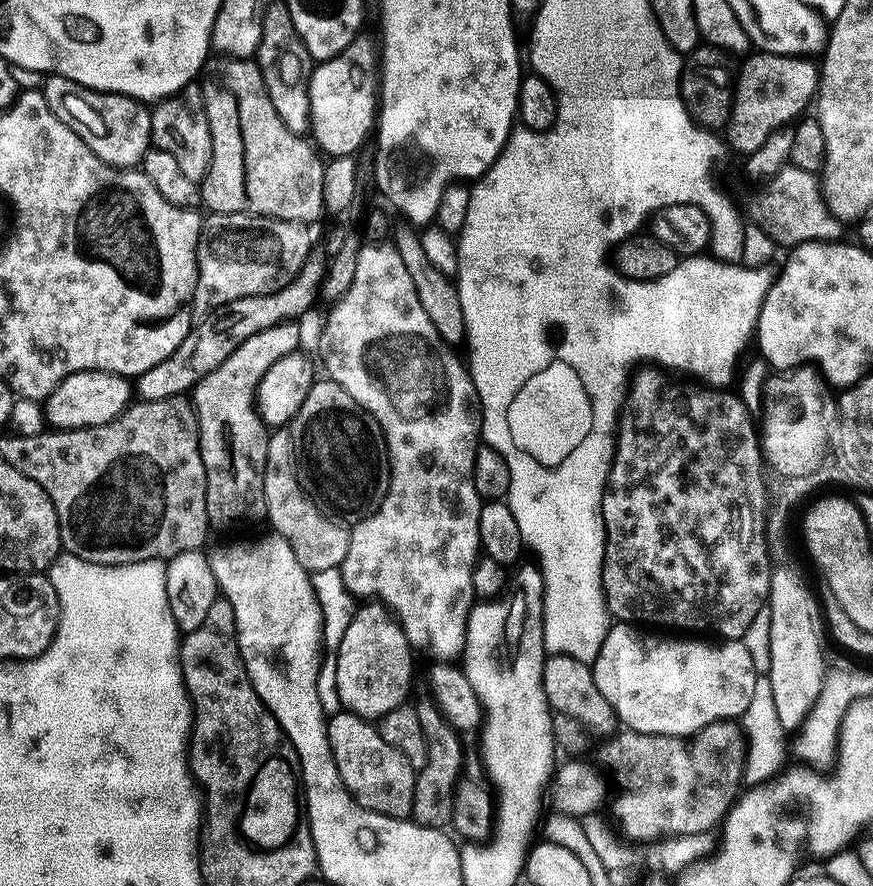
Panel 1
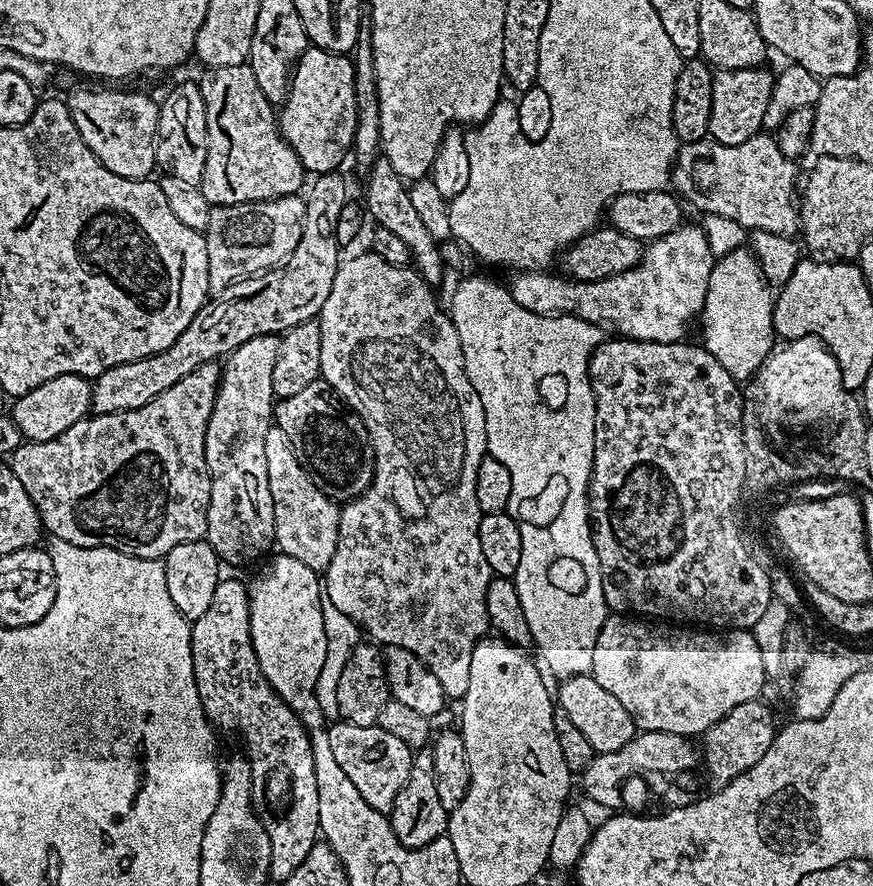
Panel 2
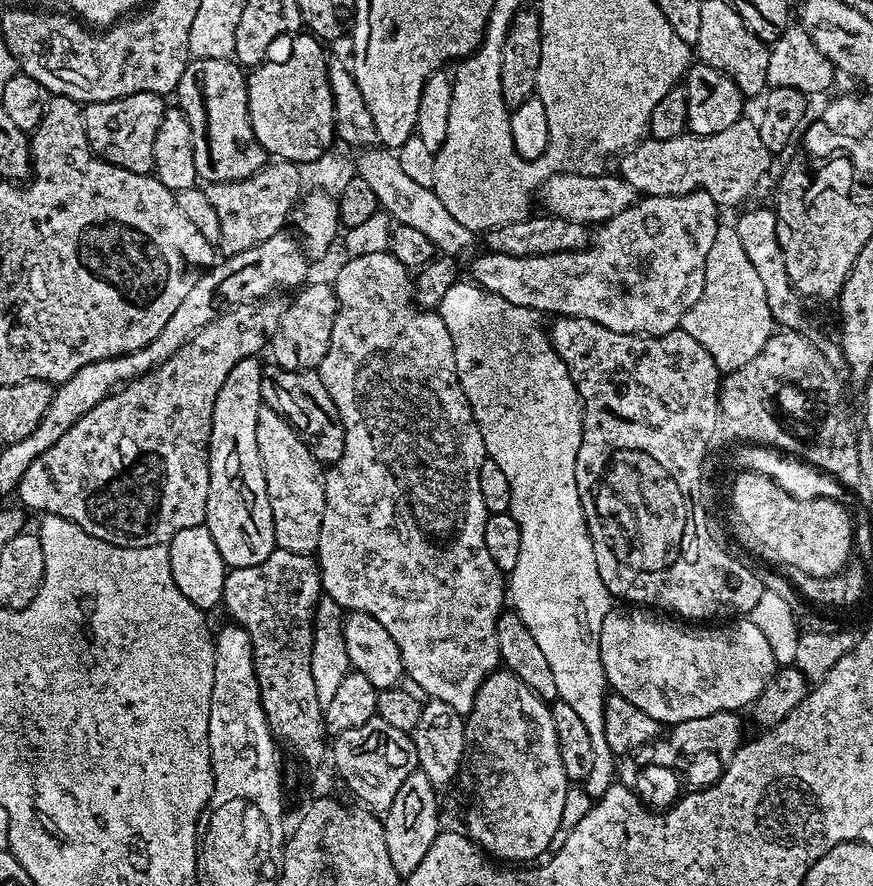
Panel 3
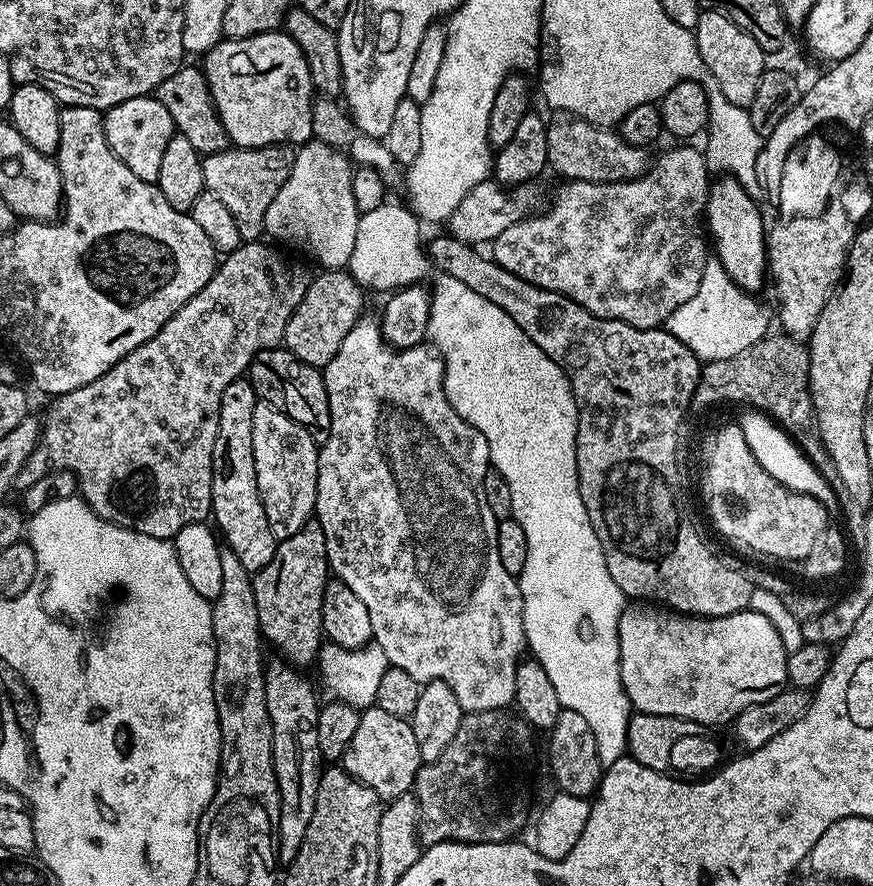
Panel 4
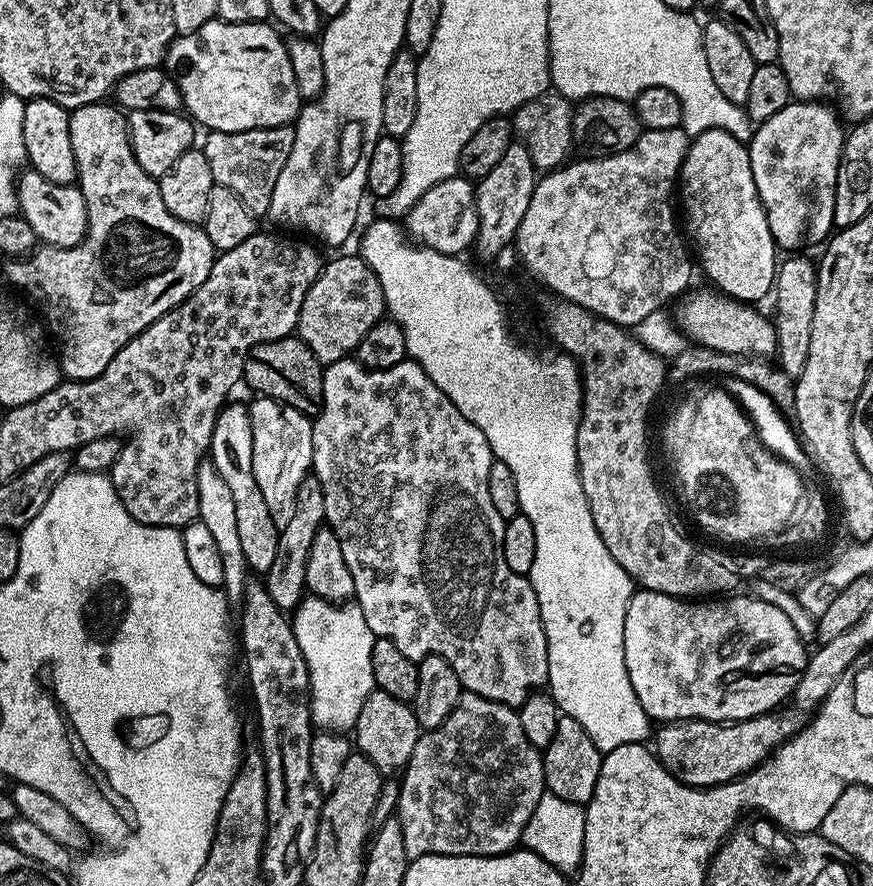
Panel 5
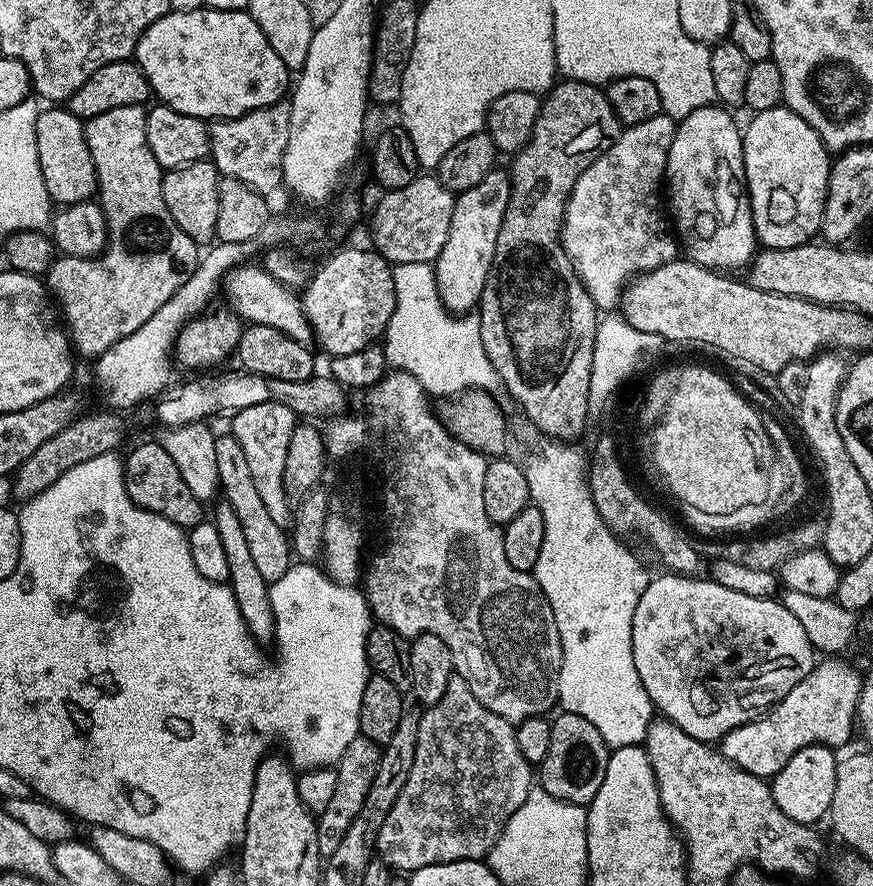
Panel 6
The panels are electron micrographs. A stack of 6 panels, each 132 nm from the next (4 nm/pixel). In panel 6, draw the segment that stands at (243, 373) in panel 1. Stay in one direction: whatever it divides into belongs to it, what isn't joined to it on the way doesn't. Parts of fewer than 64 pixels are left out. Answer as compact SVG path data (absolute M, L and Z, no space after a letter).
M230 434L217 435L214 445L220 479L219 491L226 503L234 506L234 514L238 514L238 522L244 531L252 561L261 572L262 578L266 578L269 585L278 582L278 578L282 578L282 574L286 574L286 570L294 562L289 533L278 526L278 522L274 522L274 517L266 511L266 506L258 495L258 486L254 486L254 477L250 474L250 466L246 463L242 446L238 446L238 442Z

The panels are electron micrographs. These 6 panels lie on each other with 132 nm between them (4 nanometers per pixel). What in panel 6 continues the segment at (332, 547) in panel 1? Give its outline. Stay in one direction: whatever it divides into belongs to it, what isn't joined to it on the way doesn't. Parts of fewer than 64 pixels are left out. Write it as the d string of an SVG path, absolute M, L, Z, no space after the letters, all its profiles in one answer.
M266 401L261 405L246 406L231 417L230 435L242 446L246 454L246 463L254 477L254 486L258 486L258 495L266 506L266 511L274 517L278 526L287 529L292 523L293 513L282 486L282 470L286 466L286 450L290 450L290 434L294 434L298 416L278 402Z

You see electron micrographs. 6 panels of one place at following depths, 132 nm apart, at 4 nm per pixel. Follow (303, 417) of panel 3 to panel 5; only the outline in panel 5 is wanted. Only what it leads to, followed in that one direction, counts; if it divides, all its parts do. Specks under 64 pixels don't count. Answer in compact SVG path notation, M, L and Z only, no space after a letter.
M295 335L253 346L244 363L242 380L256 394L268 396L309 418L315 418L324 405L324 368L320 359Z

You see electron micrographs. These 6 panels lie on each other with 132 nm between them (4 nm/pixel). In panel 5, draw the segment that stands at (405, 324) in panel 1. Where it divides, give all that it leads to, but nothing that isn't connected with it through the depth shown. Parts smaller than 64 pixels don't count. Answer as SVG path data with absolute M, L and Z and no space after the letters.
M345 358L324 368L324 405L312 420L312 472L322 486L327 527L338 538L338 546L342 546L342 558L346 558L346 566L354 577L354 600L366 618L366 626L370 626L373 636L394 642L394 646L398 646L398 650L402 650L406 658L417 662L425 660L427 656L446 658L446 662L454 666L454 674L458 674L461 685L467 691L519 709L531 692L547 685L548 643L531 579L514 574L514 570L506 566L506 558L502 558L505 520L498 514L498 510L494 510L494 502L490 502L488 485L493 459L486 434L482 434L482 430L478 430L474 422L467 420L458 406L454 406L454 402L450 402L450 398L446 398L446 394L442 394L438 386L434 386L426 370L422 370L422 366L415 360L405 358L398 362L398 366L378 370L365 368L355 358Z

